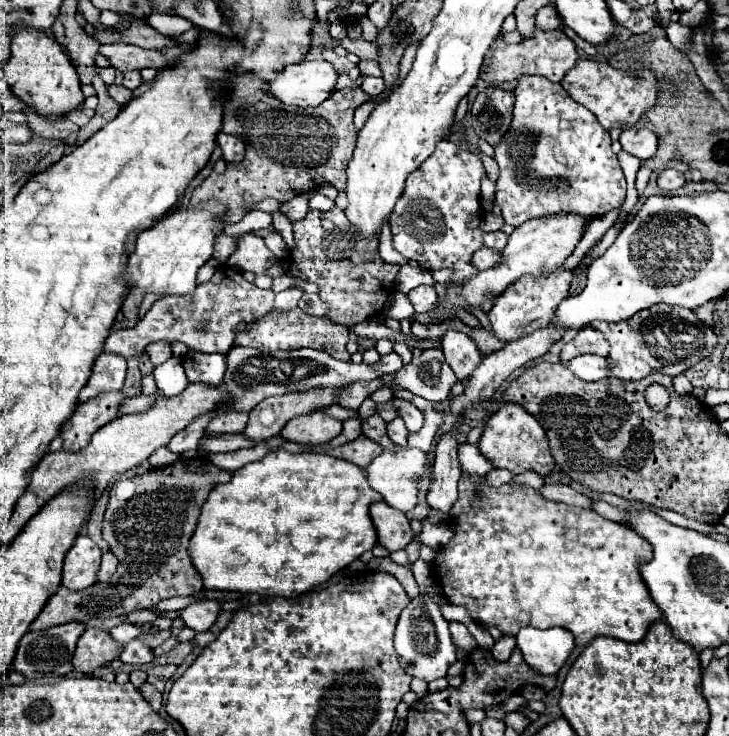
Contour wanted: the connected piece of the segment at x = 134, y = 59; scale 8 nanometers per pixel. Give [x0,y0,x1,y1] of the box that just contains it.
[100,41,170,71]

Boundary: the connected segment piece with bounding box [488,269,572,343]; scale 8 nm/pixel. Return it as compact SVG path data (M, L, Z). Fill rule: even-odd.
M558 269L544 279L522 279L520 283L512 283L512 287L508 287L508 291L504 291L504 295L500 295L494 301L494 307L488 311L494 337L502 343L510 343L544 327L544 323L548 323L548 315L552 315L552 307L556 307L556 303L568 297L570 279L570 271Z

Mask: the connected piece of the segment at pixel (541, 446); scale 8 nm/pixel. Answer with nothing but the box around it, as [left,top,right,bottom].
[478,403,554,475]

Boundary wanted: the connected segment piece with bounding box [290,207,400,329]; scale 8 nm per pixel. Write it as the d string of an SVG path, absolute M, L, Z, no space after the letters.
M338 207L330 211L308 211L304 219L292 223L292 229L292 263L304 279L320 287L318 295L328 305L328 313L324 315L326 319L352 329L356 323L382 313L394 295L394 279L400 267L388 265L380 259L378 239L376 243L364 243L364 239L360 239L356 231L348 227L348 219Z

